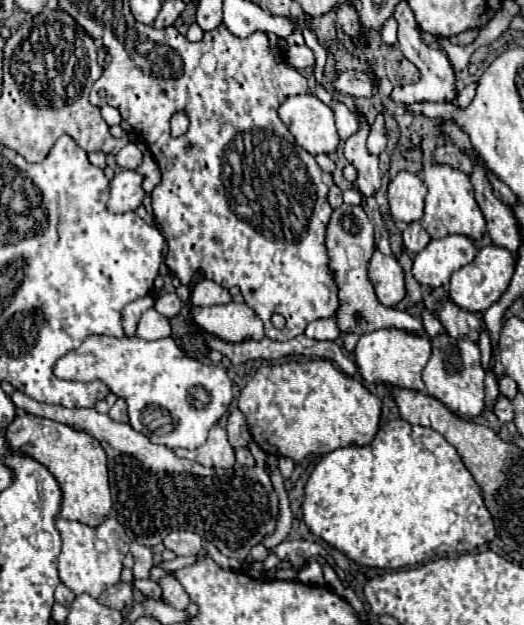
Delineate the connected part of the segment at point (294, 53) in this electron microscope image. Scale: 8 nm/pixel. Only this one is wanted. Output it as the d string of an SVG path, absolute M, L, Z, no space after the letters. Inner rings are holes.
M293 45L288 49L287 62L296 69L310 67L314 65L314 53L306 45Z

